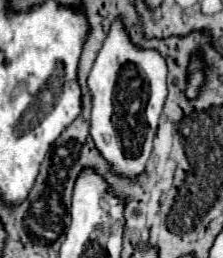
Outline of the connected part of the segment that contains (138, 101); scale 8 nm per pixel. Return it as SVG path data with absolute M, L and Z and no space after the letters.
M115 19L87 79L93 93L91 137L101 155L111 161L115 173L135 177L145 171L167 97L165 79L167 63L161 53L137 47L125 31L123 21Z

